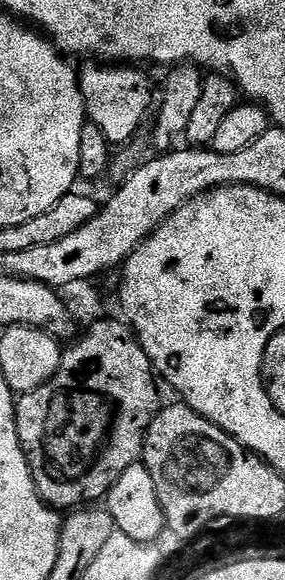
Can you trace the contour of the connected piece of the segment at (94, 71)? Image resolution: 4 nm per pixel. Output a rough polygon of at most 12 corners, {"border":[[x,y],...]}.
{"border":[[126,63],[80,69],[89,124],[117,147],[150,109],[150,81]]}

